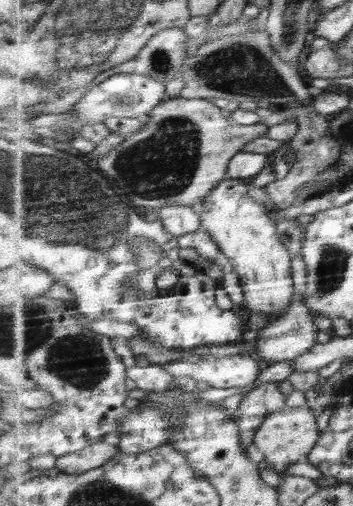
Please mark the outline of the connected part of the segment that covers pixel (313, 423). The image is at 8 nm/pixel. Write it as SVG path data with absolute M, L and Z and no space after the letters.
M304 405L297 408L286 406L266 416L266 421L258 430L255 445L265 454L265 463L268 466L287 466L309 457L312 450L319 445L323 432L318 429L318 421L312 408Z

